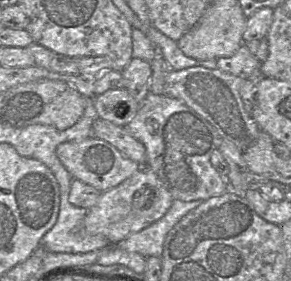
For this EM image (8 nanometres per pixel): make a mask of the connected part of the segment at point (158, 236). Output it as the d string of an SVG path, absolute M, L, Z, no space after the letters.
M173 199L167 212L150 226L133 233L126 239L112 246L129 252L136 252L142 256L161 257L166 235L173 226L189 211L199 206L204 200L182 201Z

